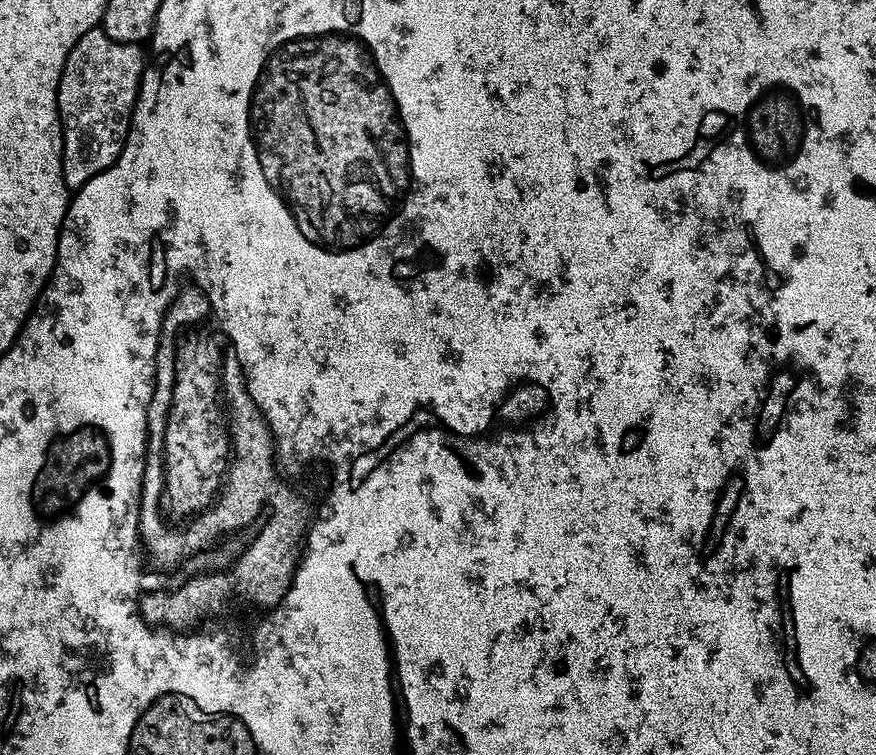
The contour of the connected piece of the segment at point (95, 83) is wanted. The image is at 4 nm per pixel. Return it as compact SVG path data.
M100 26L82 34L70 50L56 95L64 133L64 181L70 190L79 190L122 154L145 67L146 52L141 45L114 42Z

